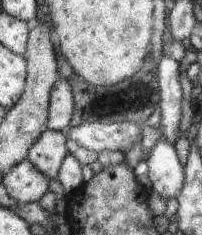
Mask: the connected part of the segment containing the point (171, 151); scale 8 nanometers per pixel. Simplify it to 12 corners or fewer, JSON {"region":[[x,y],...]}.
{"region":[[161,137],[147,159],[151,189],[180,195],[185,168],[175,144]]}

